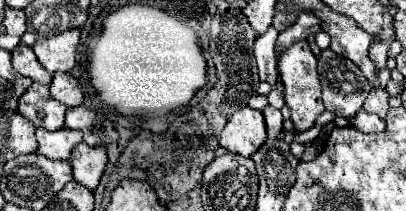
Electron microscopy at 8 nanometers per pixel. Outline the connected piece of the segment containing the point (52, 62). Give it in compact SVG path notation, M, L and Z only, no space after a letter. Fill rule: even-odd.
M66 30L34 46L40 64L50 72L72 72L76 64L76 46L80 42L80 30Z

